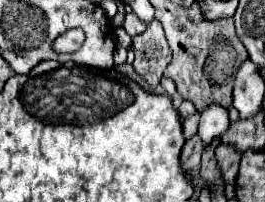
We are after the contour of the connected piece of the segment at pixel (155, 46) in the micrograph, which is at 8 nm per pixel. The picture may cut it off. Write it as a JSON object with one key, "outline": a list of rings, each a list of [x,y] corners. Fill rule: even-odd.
{"outline":[[[151,21],[141,35],[133,37],[135,71],[151,85],[159,85],[163,77],[163,69],[171,61],[171,49],[167,45],[163,27],[159,21]]]}

